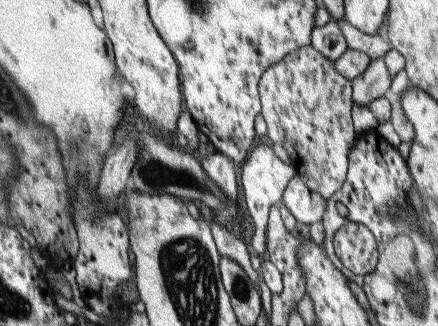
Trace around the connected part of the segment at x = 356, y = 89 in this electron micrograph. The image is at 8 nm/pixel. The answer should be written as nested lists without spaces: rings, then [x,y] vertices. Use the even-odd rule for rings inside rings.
[[[383,57],[377,59],[377,61],[371,61],[369,67],[361,75],[351,79],[353,107],[367,107],[371,101],[383,97],[391,79],[393,77],[389,77],[387,71],[385,71]]]

